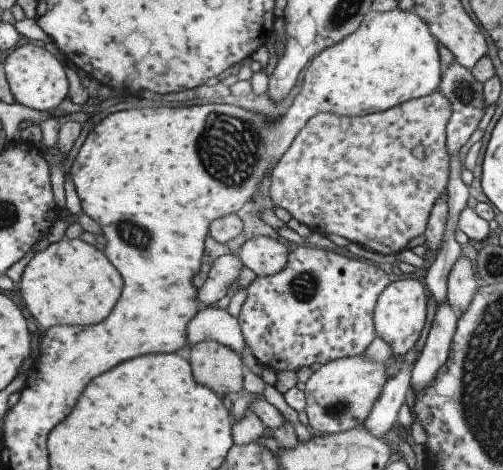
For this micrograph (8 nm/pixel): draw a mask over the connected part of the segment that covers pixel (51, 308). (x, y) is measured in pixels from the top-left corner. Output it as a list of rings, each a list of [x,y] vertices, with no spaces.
[[[62,237],[35,252],[18,284],[26,313],[39,326],[48,329],[52,326],[91,326],[105,320],[119,298],[122,278],[94,245],[86,244],[78,237]]]

